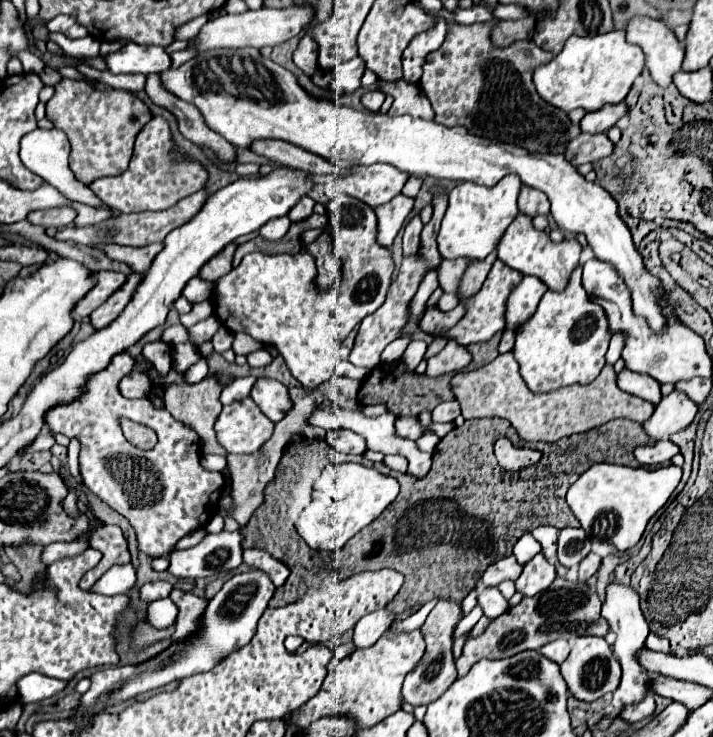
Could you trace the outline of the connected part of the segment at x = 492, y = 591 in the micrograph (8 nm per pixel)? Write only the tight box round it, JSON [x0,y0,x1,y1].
[478,588,510,618]

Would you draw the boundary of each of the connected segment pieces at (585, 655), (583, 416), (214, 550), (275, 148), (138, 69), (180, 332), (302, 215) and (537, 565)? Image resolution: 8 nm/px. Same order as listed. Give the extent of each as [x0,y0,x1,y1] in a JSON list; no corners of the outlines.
[[560,636,620,702],[450,354,654,442],[168,532,242,580],[252,140,338,176],[106,44,170,74],[161,325,187,345],[288,196,316,222],[516,554,556,596]]

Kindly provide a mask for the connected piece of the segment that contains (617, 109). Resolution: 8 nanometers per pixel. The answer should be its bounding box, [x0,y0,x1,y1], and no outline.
[580,102,628,134]

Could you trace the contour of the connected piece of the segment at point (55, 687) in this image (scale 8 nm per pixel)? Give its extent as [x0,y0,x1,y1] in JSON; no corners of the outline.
[18,674,66,704]

